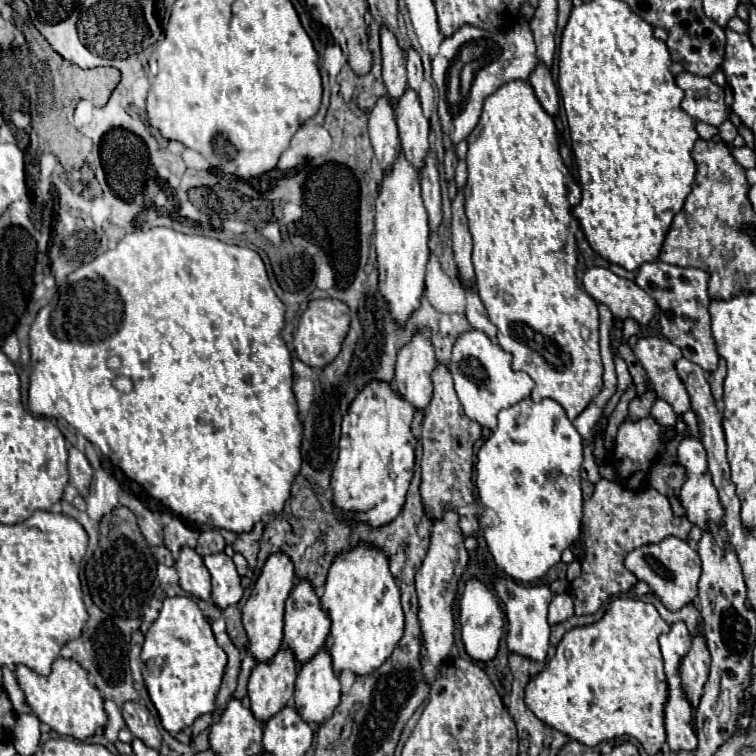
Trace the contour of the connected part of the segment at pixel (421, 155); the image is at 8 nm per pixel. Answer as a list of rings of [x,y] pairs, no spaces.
[[[408,90],[400,98],[398,108],[396,108],[396,122],[398,122],[400,146],[402,146],[406,160],[410,160],[410,164],[416,170],[422,170],[424,160],[430,152],[430,142],[428,142],[430,126],[422,114],[420,100],[418,100],[416,92]]]

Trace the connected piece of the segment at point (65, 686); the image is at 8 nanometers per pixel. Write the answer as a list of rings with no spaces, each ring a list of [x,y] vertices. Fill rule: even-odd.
[[[56,658],[52,664],[52,674],[48,676],[48,686],[44,676],[38,676],[24,664],[18,664],[14,674],[18,686],[26,696],[26,704],[30,706],[30,710],[40,718],[40,722],[48,724],[54,732],[84,740],[92,736],[98,728],[106,726],[108,716],[104,712],[104,700],[100,692],[94,688],[94,684],[88,682],[88,672],[76,660]]]

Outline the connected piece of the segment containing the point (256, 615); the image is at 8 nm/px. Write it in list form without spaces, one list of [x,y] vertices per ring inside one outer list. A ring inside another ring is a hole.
[[[272,554],[264,568],[260,578],[256,580],[250,598],[246,600],[242,608],[242,626],[246,630],[248,638],[248,652],[252,658],[258,660],[270,660],[278,648],[282,648],[282,626],[284,626],[284,602],[294,588],[294,566],[290,564],[290,558],[286,554]]]

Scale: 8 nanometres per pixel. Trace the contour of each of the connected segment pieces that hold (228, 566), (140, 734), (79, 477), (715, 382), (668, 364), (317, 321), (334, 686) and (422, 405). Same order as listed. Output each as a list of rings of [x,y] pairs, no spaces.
[[[224,552],[210,554],[204,558],[204,564],[212,574],[212,602],[222,610],[240,602],[244,588],[240,586],[240,576],[232,558]]]
[[[126,702],[122,706],[122,716],[126,720],[128,730],[136,738],[140,738],[148,748],[154,748],[154,750],[160,748],[162,736],[160,736],[158,728],[156,728],[156,722],[154,722],[150,710],[144,704],[140,704],[140,702]]]
[[[74,446],[68,450],[68,470],[70,470],[70,482],[78,488],[82,496],[88,496],[92,482],[92,466],[86,460],[86,456]]]
[[[720,358],[720,366],[716,368],[716,372],[710,374],[710,388],[712,388],[712,398],[714,398],[714,402],[720,402],[720,400],[722,400],[724,376],[726,376],[726,362]]]
[[[640,338],[634,346],[636,358],[642,362],[644,370],[650,376],[650,382],[656,390],[656,396],[666,400],[676,414],[690,410],[690,394],[682,384],[674,362],[682,358],[678,346],[670,344],[664,338]]]
[[[334,298],[312,300],[310,306],[300,316],[298,328],[294,332],[294,350],[296,350],[298,358],[312,368],[322,368],[322,366],[330,364],[340,352],[348,326],[350,326],[350,310],[344,302],[334,300]]]
[[[328,650],[306,662],[296,678],[294,708],[308,724],[324,724],[340,704],[340,680],[332,670]]]
[[[418,332],[410,344],[398,352],[396,362],[396,390],[402,400],[416,408],[416,414],[424,414],[432,396],[430,374],[436,368],[434,348],[428,340],[428,332]]]

